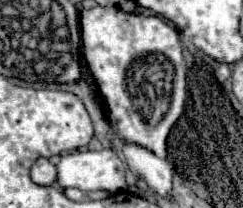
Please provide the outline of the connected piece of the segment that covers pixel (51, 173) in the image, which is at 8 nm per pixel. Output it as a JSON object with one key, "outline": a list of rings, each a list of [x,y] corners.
{"outline":[[[38,159],[32,169],[30,169],[32,181],[38,185],[52,185],[58,177],[58,169],[54,163],[50,163],[48,159]]]}

